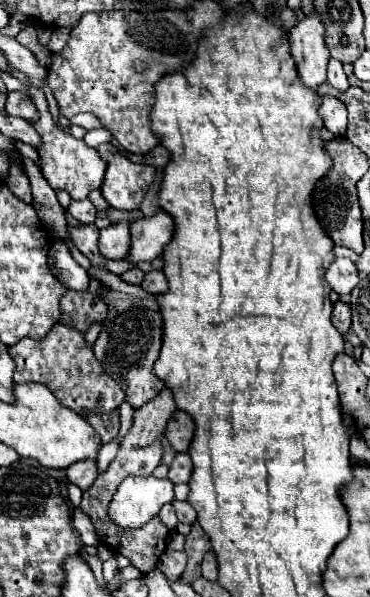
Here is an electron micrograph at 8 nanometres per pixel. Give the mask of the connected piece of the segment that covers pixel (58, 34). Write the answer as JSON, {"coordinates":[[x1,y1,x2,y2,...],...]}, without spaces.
{"coordinates":[[64,27,53,30,52,36,48,43,49,50,53,53,59,53,69,40,70,31,70,29]]}

